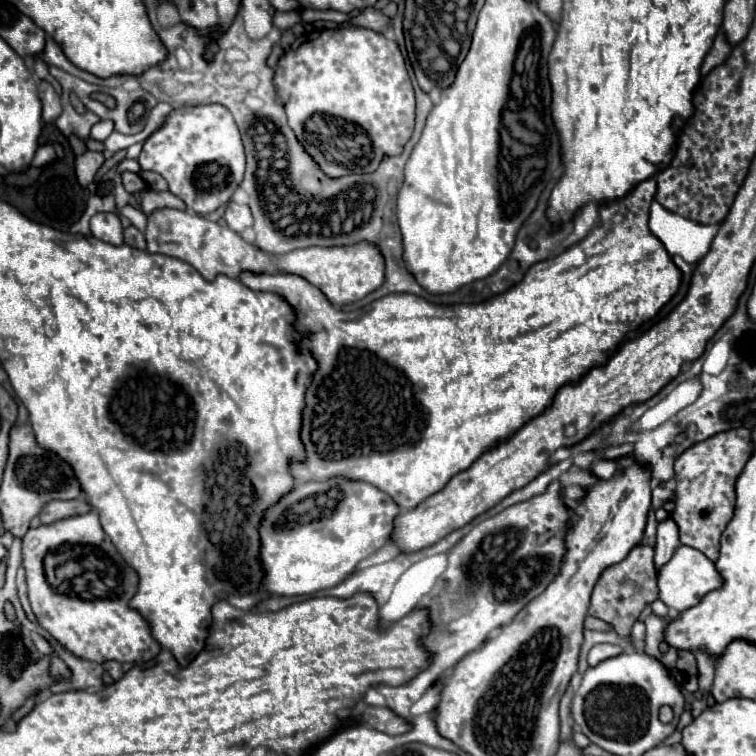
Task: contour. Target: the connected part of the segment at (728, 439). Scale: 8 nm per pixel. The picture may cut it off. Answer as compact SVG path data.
M729 429L711 439L705 439L689 447L675 461L675 489L673 501L675 509L671 517L675 519L681 535L681 543L701 551L707 559L717 561L719 557L719 539L723 529L733 517L735 509L735 479L743 471L747 459L751 457L751 429Z

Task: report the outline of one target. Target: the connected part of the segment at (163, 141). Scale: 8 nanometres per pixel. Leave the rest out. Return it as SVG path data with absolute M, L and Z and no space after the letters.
M223 105L179 107L147 137L139 155L139 165L145 171L159 173L167 181L169 191L177 195L189 211L199 215L213 213L233 197L243 181L245 153L241 133L233 115Z

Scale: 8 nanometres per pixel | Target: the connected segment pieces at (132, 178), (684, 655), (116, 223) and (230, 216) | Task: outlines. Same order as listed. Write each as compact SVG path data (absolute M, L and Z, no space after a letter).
M125 171L121 177L123 177L123 187L125 187L129 193L137 193L137 191L143 191L143 189L145 189L145 183L143 183L143 179L141 179L137 173Z
M679 651L677 655L677 669L683 671L687 677L697 677L697 661L691 651Z
M97 213L91 217L91 233L111 245L123 243L123 227L117 213Z
M231 201L227 205L227 211L225 211L225 221L227 221L229 229L233 229L237 233L241 233L243 229L251 227L253 225L253 215L251 215L249 205L241 205L241 203Z

